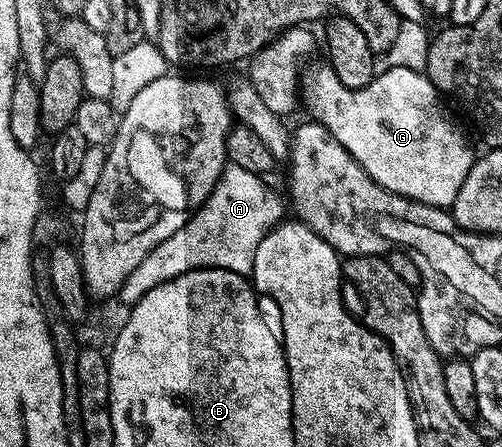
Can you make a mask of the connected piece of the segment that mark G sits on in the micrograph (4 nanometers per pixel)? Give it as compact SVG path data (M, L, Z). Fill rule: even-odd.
M322 64L307 71L301 78L301 100L303 106L309 110L308 114L314 121L322 124L323 127L341 143L343 147L353 156L355 160L369 173L370 178L377 184L381 184L387 191L393 191L397 195L405 195L407 198L413 199L415 202L425 203L427 206L437 206L440 208L450 207L455 202L457 192L464 183L465 176L469 174L475 159L475 152L472 152L471 146L464 134L457 128L456 124L446 116L441 101L442 95L436 89L426 76L426 73L409 68L401 68L400 66L391 66L387 70L376 73L373 81L363 89L345 88L341 80L338 80L336 73L333 72L329 64Z

